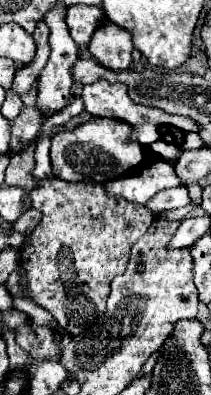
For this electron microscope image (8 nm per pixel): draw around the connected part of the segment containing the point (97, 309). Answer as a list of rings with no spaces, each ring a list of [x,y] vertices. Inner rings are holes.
[[[58,178],[42,182],[30,198],[32,206],[44,214],[42,222],[30,234],[26,234],[20,252],[22,268],[26,272],[26,280],[30,282],[30,296],[36,304],[46,308],[56,318],[60,328],[76,336],[104,314],[106,298],[110,294],[110,282],[114,276],[126,270],[130,248],[148,230],[154,214],[146,210],[146,206],[106,196],[100,184],[72,184]]]

